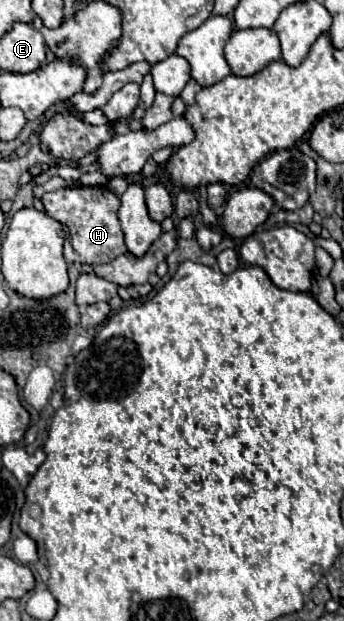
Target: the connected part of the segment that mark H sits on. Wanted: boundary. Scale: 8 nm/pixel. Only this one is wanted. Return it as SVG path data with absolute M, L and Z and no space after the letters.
M103 185L95 187L67 187L45 193L43 197L45 213L57 219L67 229L65 241L65 261L67 263L109 263L127 251L123 229L119 225L119 197Z

